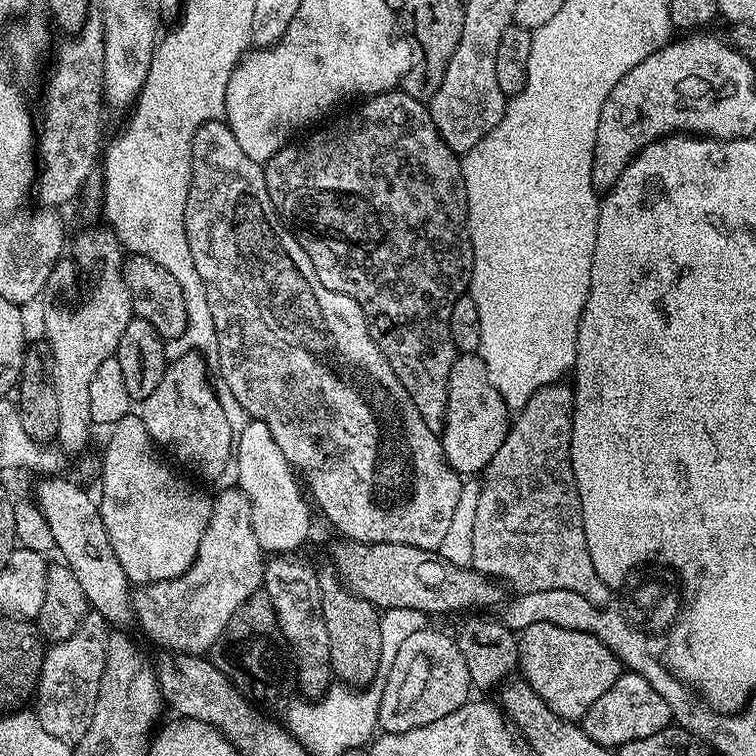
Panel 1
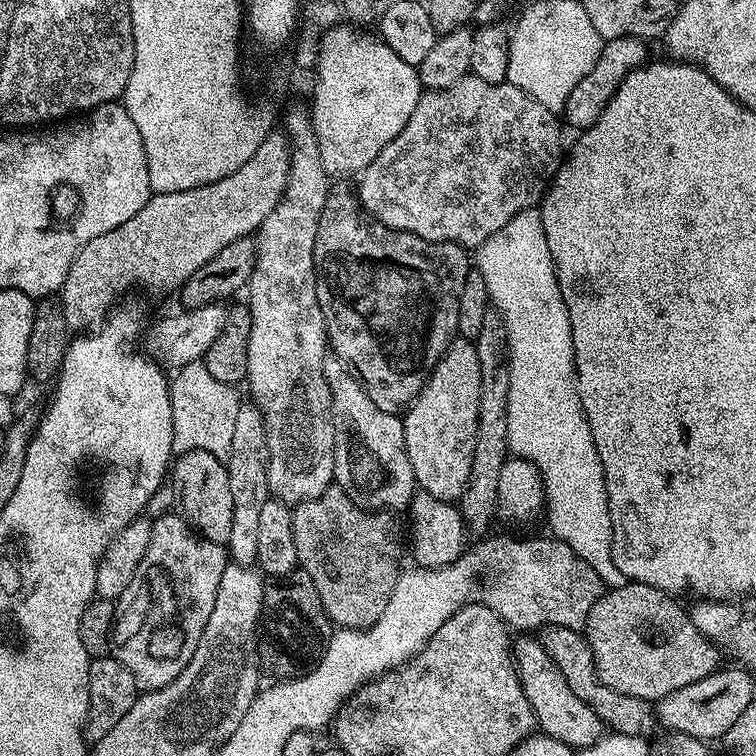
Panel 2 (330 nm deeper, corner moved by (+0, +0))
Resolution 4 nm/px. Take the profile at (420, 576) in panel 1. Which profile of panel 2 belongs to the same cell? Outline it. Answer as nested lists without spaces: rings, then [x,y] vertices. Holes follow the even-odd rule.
[[[548,626],[539,633],[538,639],[546,654],[550,654],[550,658],[554,658],[554,662],[562,670],[566,686],[570,686],[570,690],[574,690],[574,694],[578,694],[578,698],[582,698],[582,702],[586,702],[586,706],[590,706],[590,710],[594,710],[594,714],[598,714],[598,718],[604,721],[613,733],[621,736],[644,736],[652,727],[657,727],[658,721],[649,701],[618,694],[618,690],[610,690],[610,686],[600,681],[583,631],[566,626]]]

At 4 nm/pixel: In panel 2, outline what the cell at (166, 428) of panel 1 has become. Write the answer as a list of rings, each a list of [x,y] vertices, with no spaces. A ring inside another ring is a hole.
[[[194,449],[175,457],[170,468],[170,484],[176,487],[180,499],[179,511],[195,531],[210,542],[227,545],[230,522],[234,522],[234,498],[230,495],[230,478],[225,461],[206,450]]]

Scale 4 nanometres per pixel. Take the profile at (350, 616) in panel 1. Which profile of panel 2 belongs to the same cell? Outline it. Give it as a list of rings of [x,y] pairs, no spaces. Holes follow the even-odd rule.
[[[335,486],[318,494],[318,498],[304,500],[292,508],[299,571],[310,574],[328,619],[337,629],[370,627],[382,610],[386,610],[386,602],[390,602],[390,594],[402,571],[400,555],[406,552],[405,545],[400,545],[400,528],[392,516],[395,515],[388,510],[369,512],[367,508],[360,508],[342,489]]]

